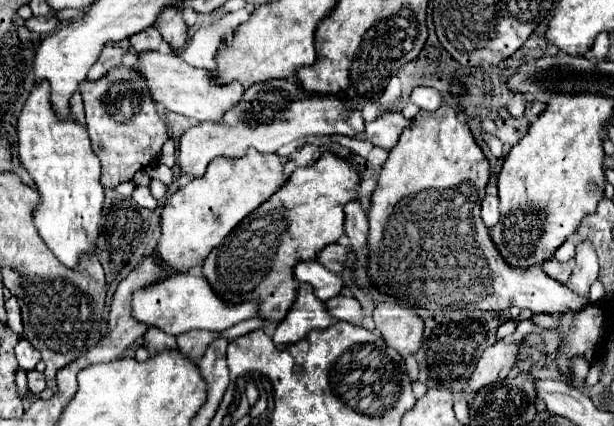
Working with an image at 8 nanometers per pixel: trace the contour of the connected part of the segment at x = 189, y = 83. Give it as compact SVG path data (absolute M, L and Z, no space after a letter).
M140 51L138 63L132 65L132 69L146 81L146 87L156 103L162 103L166 111L186 115L194 121L216 121L220 115L224 115L226 107L232 107L240 101L240 95L244 93L242 85L232 81L228 85L218 85L212 79L210 71L198 69L188 65L178 55L164 55L160 51Z

